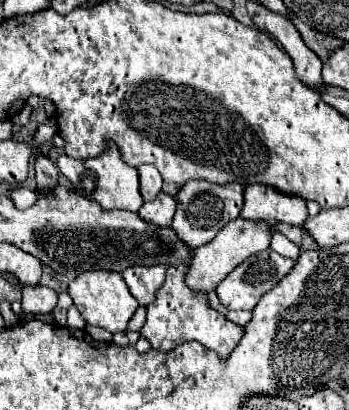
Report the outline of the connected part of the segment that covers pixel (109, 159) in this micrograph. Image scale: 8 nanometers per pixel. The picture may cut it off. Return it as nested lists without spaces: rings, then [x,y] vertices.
[[[110,145],[108,151],[102,153],[100,157],[86,159],[86,161],[74,161],[68,155],[60,155],[56,165],[72,181],[74,191],[78,195],[98,201],[104,209],[122,209],[122,211],[136,213],[144,203],[138,185],[138,171],[122,161],[116,145]]]

